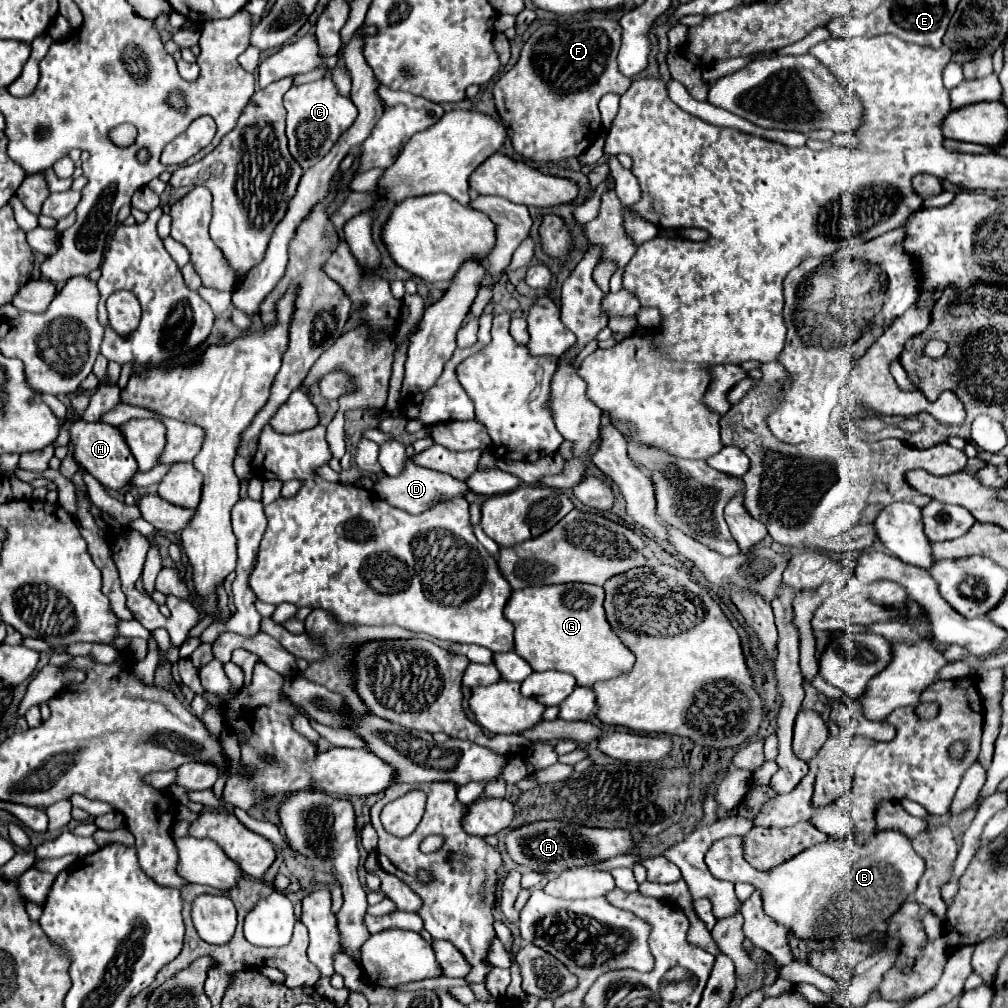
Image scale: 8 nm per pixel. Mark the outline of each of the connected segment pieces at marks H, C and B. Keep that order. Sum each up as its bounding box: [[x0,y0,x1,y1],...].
[[70,420,138,488],[284,78,356,170],[704,830,926,940]]

